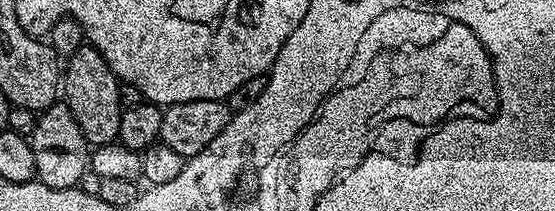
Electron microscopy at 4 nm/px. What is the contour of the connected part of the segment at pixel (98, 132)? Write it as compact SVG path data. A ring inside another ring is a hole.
M79 48L66 62L61 77L61 93L65 104L73 111L73 119L77 119L88 146L110 145L118 138L124 111L119 101L120 84L119 78L111 72L103 56L93 48Z

